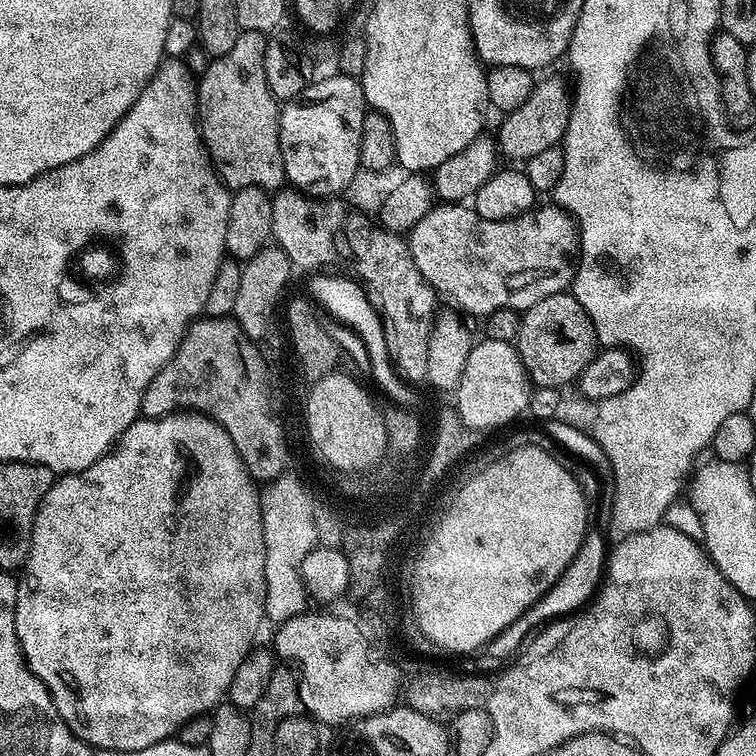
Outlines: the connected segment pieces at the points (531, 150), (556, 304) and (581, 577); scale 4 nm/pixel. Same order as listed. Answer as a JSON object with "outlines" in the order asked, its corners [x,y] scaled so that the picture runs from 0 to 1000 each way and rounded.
{"outlines":[[[[710,104],[704,114],[701,130],[685,140],[685,146],[671,149],[661,164],[661,180],[659,179],[659,196],[663,202],[673,206],[673,213],[692,214],[706,209],[717,198],[728,198],[737,194],[745,187],[754,151],[757,149],[758,123],[741,106]]],[[[755,385],[739,386],[728,394],[717,394],[717,399],[692,409],[685,447],[680,454],[683,466],[690,474],[693,487],[698,491],[700,504],[709,513],[745,515],[746,508],[754,507],[755,503],[757,507],[766,504],[770,489],[775,489],[775,484],[791,464],[786,431],[775,410],[770,410],[770,399],[765,399],[765,394],[757,390]]],[[[787,701],[775,704],[765,731],[759,733],[759,738],[754,741],[753,749],[749,749],[749,754],[743,757],[733,775],[680,824],[661,835],[653,845],[647,847],[643,853],[643,864],[646,862],[647,868],[656,873],[668,872],[667,874],[671,874],[677,870],[675,869],[677,865],[680,868],[694,853],[700,841],[712,829],[721,827],[726,820],[745,817],[774,803],[790,784],[802,754],[804,721],[802,722],[799,714],[802,716],[802,712],[796,704],[795,706]]]]}

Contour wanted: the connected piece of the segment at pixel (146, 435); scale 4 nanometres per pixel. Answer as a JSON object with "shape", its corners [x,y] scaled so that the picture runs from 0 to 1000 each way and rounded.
{"shape":[[[239,542],[228,546],[226,550],[208,550],[205,553],[183,553],[160,574],[159,581],[148,589],[139,603],[132,603],[114,622],[93,624],[70,634],[66,648],[56,659],[56,664],[48,676],[48,684],[42,688],[42,716],[37,728],[37,741],[33,742],[29,761],[24,767],[21,780],[21,837],[26,851],[26,861],[32,865],[32,873],[37,884],[61,907],[61,913],[69,919],[71,934],[77,944],[93,960],[93,966],[104,979],[120,987],[123,991],[139,989],[143,995],[159,995],[168,997],[172,992],[193,992],[193,987],[204,987],[209,981],[231,975],[237,970],[238,960],[258,947],[269,947],[279,943],[300,922],[304,902],[310,902],[310,890],[315,881],[328,868],[336,856],[333,845],[344,831],[344,820],[351,819],[349,798],[352,796],[352,712],[347,696],[347,665],[345,652],[341,649],[340,636],[335,635],[328,624],[328,618],[320,611],[310,585],[304,585],[304,574],[294,569],[275,550],[267,550],[253,542]]]}

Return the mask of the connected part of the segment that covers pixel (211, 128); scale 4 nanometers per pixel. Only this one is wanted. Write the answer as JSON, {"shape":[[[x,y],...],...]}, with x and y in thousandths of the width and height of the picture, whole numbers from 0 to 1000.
{"shape":[[[319,41],[315,56],[302,70],[276,78],[275,91],[262,106],[259,142],[262,168],[270,185],[270,197],[286,221],[286,229],[304,251],[315,249],[348,249],[365,251],[377,242],[373,193],[370,192],[370,149],[368,134],[352,108],[352,61],[348,42]]]}

